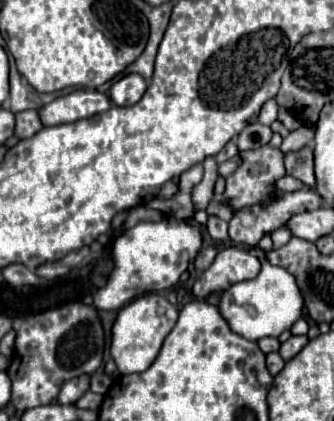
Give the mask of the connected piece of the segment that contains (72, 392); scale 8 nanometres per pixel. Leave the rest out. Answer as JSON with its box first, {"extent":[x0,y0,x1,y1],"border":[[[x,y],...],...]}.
{"extent":[58,378,88,404],"border":[[[72,378],[70,382],[66,382],[66,386],[62,386],[60,394],[58,394],[58,402],[60,404],[74,404],[86,390],[88,390],[88,378]]]}

